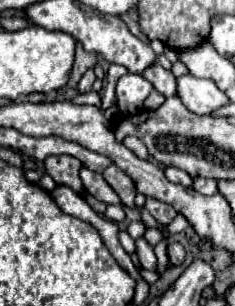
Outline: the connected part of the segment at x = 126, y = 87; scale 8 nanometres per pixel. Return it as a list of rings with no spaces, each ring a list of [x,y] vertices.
[[[137,74],[121,76],[117,82],[117,106],[123,112],[123,116],[127,116],[127,108],[129,110],[141,108],[151,90],[153,90],[153,84],[143,76],[137,76]]]

